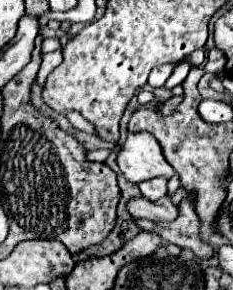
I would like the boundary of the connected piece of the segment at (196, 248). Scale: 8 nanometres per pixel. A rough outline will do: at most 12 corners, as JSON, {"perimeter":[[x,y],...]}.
{"perimeter":[[183,198],[175,222],[139,220],[143,230],[165,242],[211,258],[213,248],[199,238],[193,202]]}

